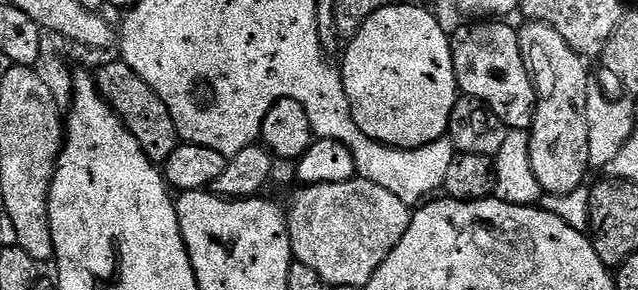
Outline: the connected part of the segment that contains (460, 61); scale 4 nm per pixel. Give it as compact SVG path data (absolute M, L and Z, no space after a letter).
M469 22L466 28L461 28L451 36L453 45L453 65L455 66L455 78L457 79L458 89L464 95L471 98L479 98L484 104L489 107L492 112L499 114L499 118L505 123L506 129L530 129L533 127L533 109L537 106L537 91L533 89L533 77L529 74L529 67L525 65L525 55L519 50L519 38L517 37L518 29L512 28L509 22Z

